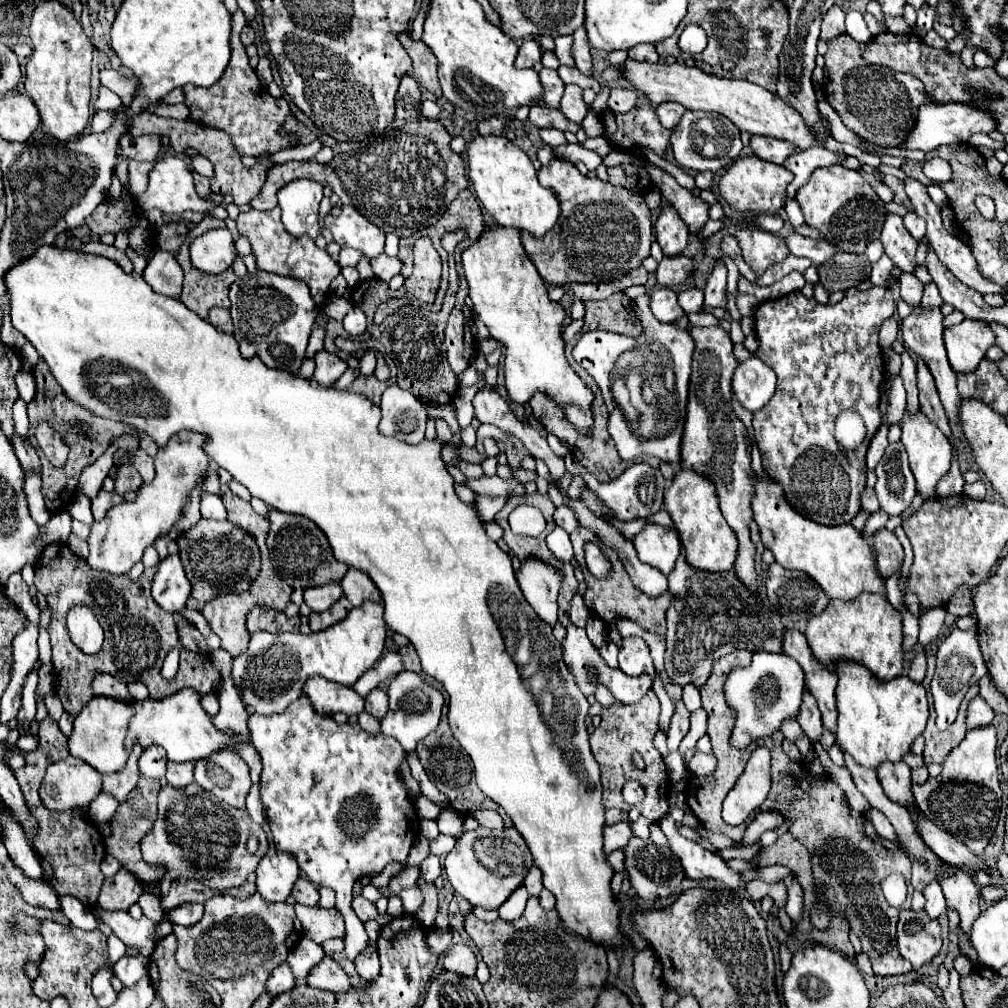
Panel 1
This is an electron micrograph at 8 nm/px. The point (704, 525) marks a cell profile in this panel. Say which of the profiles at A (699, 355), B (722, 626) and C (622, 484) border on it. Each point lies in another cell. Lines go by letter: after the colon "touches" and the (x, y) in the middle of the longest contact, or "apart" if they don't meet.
A: touches (719, 507)
B: touches (699, 568)
C: touches (663, 495)

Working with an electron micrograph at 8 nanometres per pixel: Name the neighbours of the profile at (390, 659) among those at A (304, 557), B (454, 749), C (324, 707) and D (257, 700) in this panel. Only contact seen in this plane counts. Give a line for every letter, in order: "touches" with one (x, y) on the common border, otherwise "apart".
A: apart
B: apart
C: touches (357, 692)
D: touches (369, 668)

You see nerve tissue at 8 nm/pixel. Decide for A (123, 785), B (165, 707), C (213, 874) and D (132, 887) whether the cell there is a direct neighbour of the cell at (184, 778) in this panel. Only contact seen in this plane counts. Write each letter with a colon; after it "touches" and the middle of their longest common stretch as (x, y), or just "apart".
A: apart
B: touches (180, 762)
C: touches (177, 787)
D: apart

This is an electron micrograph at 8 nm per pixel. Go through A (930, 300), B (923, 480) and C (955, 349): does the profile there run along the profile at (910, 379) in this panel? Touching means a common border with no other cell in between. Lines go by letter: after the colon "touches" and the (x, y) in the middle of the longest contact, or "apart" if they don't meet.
A: apart
B: touches (911, 412)
C: apart

